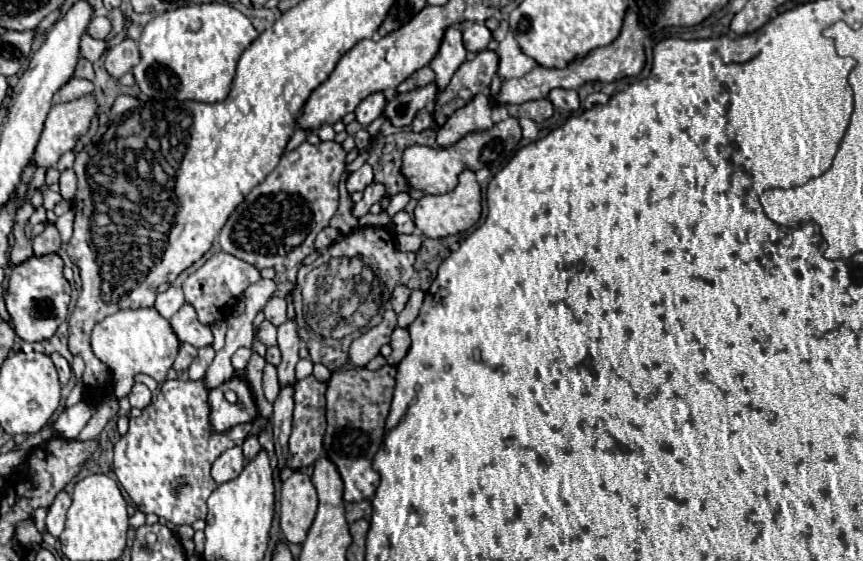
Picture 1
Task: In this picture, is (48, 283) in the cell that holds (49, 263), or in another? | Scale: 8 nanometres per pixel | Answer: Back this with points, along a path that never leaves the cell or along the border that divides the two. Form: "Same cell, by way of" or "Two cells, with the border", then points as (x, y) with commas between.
Same cell, by way of (50, 273)

